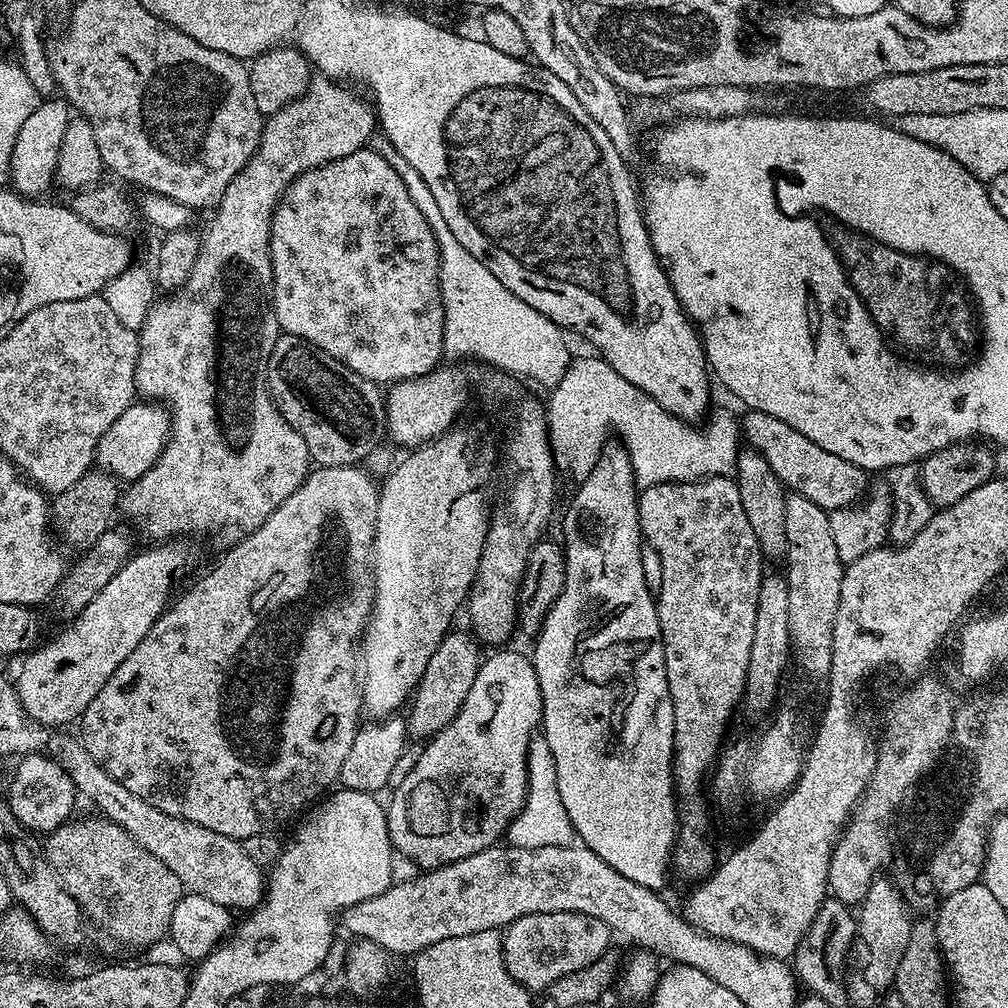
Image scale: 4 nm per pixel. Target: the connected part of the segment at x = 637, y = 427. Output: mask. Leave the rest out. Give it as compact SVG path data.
M599 355L584 356L573 359L566 374L562 374L562 382L551 389L552 396L546 400L548 417L548 440L552 443L552 457L556 459L556 467L561 473L569 472L576 482L582 481L594 470L600 458L600 451L609 443L612 428L617 432L625 450L632 459L632 469L636 475L636 487L643 490L659 484L681 484L691 480L705 480L708 476L736 475L736 460L740 457L742 432L728 420L716 420L705 432L699 432L695 423L680 420L667 412L650 394L638 390L618 370L614 370Z

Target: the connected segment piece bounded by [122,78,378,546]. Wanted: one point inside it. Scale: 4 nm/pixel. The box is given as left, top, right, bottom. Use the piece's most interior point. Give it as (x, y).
(231, 461)

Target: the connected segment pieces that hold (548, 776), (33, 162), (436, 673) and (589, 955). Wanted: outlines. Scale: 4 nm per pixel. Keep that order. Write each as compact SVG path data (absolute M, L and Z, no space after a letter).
M543 738L533 739L532 745L528 747L528 797L520 813L509 824L506 840L514 848L566 846L573 843L570 814L566 814L566 806L562 806L562 794L558 794L554 754L550 754L550 746Z
M52 96L38 105L33 114L26 118L18 134L18 141L11 155L13 191L25 198L38 198L53 185L64 132L72 119L72 110L68 102L60 96Z
M449 631L438 650L434 650L430 663L426 665L426 674L422 674L420 685L416 687L410 704L412 710L406 714L409 737L431 738L441 732L458 714L458 710L466 702L466 694L470 694L470 686L474 686L474 678L478 678L482 663L481 645L471 631L456 631Z
M563 912L562 914L526 914L503 929L504 962L510 977L514 978L532 994L543 993L558 978L566 974L574 974L586 966L590 966L603 952L609 951L610 933L607 926L598 922L598 918L590 918L586 914Z

